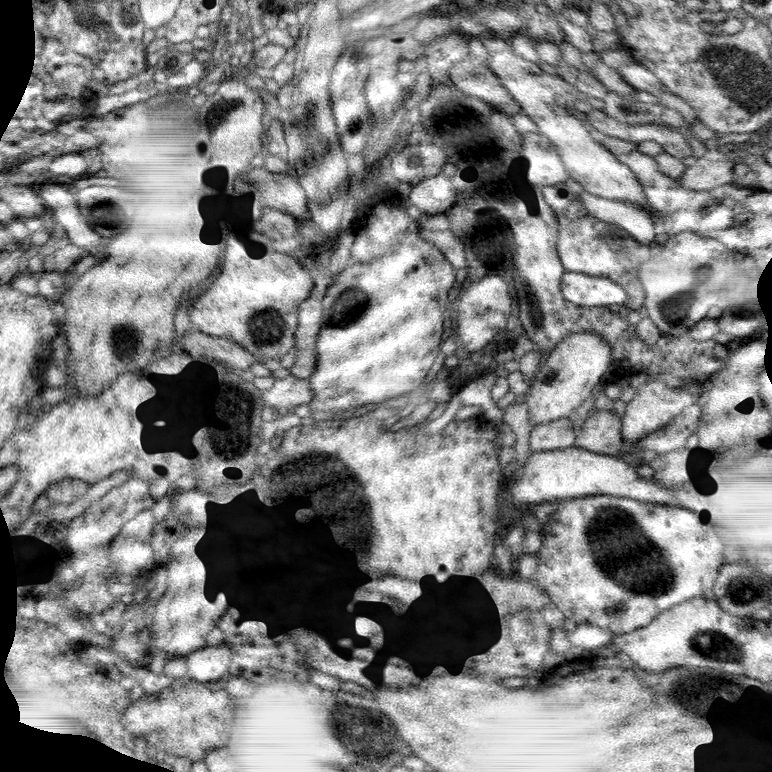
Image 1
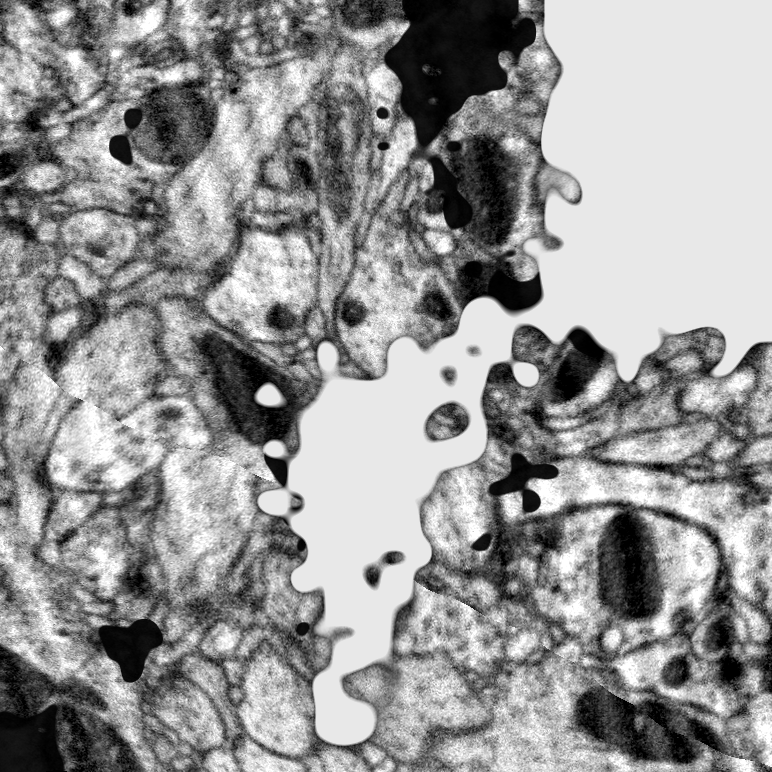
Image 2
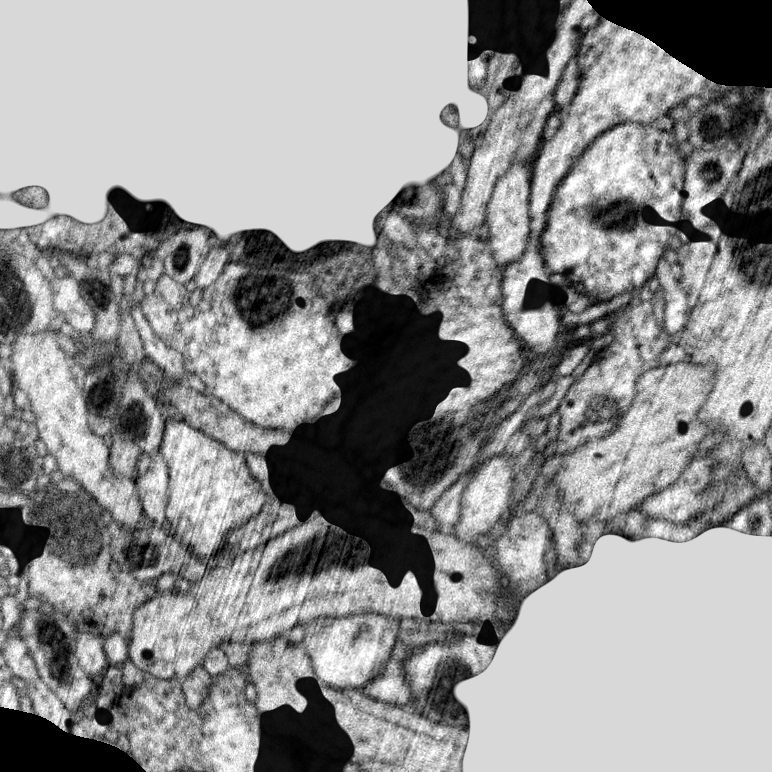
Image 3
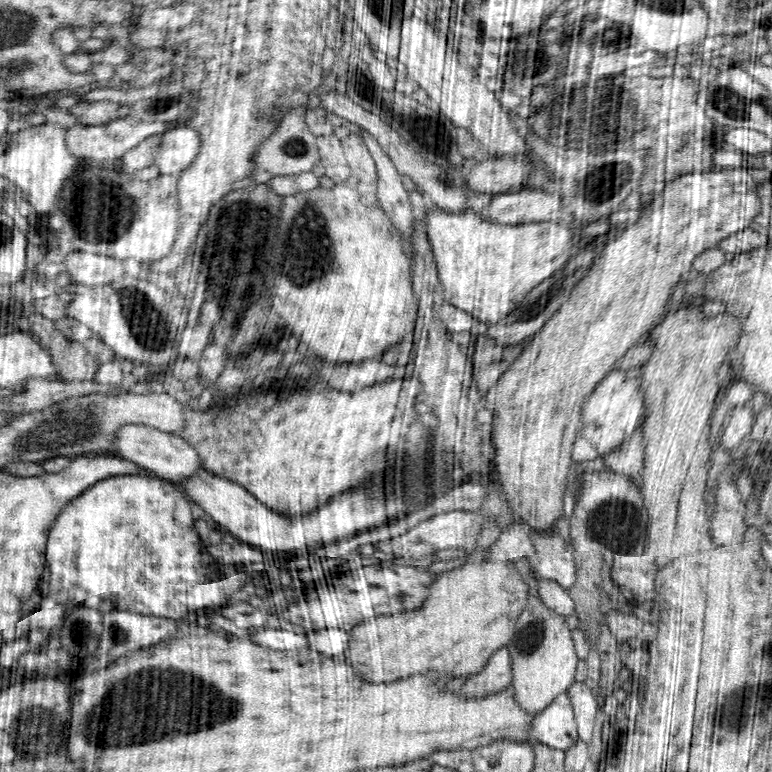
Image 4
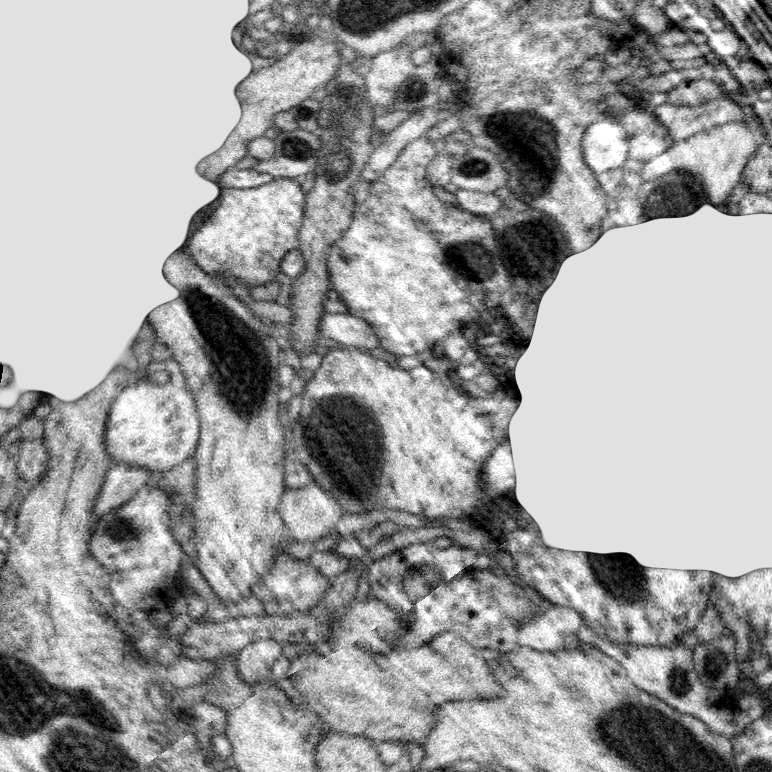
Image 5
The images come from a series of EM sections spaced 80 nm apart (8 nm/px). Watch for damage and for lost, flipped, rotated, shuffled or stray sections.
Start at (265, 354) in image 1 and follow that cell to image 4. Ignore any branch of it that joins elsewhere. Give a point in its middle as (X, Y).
(488, 271)

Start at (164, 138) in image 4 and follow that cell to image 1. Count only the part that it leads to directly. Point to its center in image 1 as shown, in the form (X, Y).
(542, 163)

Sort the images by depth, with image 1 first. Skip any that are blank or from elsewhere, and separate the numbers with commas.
1, 2, 5, 3, 4

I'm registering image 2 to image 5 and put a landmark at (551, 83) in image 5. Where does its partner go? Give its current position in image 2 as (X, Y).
(516, 112)

